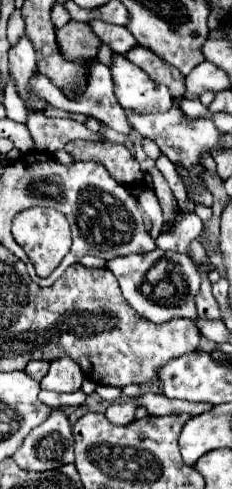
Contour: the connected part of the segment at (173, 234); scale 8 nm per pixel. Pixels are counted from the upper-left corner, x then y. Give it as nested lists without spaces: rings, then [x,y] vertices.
[[[179,213],[171,231],[157,237],[157,247],[193,257],[191,255],[191,241],[195,237],[199,237],[201,231],[203,231],[203,221],[195,213],[187,213],[187,215]]]

